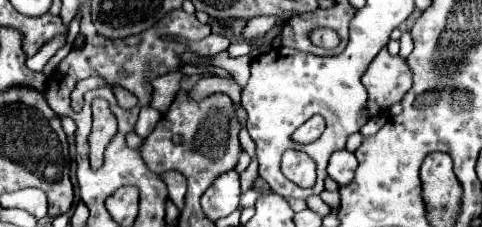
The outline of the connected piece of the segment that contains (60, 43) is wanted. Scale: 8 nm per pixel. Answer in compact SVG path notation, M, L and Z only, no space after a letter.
M60 33L58 37L54 37L54 39L50 39L48 43L44 43L44 47L40 47L40 51L38 51L34 57L30 57L30 59L26 61L26 65L28 65L32 71L42 71L44 65L48 63L48 59L50 59L60 47L64 47L66 37L68 37L66 33Z

